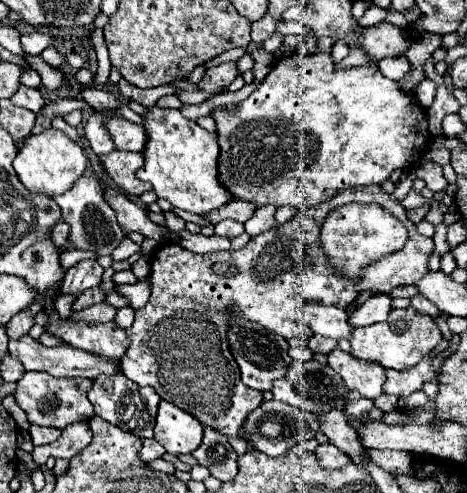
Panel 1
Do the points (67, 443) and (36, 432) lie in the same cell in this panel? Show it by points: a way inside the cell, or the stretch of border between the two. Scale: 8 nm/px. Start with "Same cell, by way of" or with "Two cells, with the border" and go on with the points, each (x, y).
Two cells, with the border (35, 447), (48, 445), (58, 440), (58, 438), (61, 436), (61, 429)

